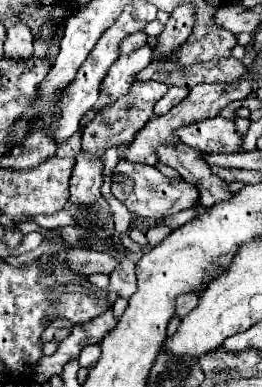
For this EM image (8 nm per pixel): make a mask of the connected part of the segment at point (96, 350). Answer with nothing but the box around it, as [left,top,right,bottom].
[79,344,101,368]

